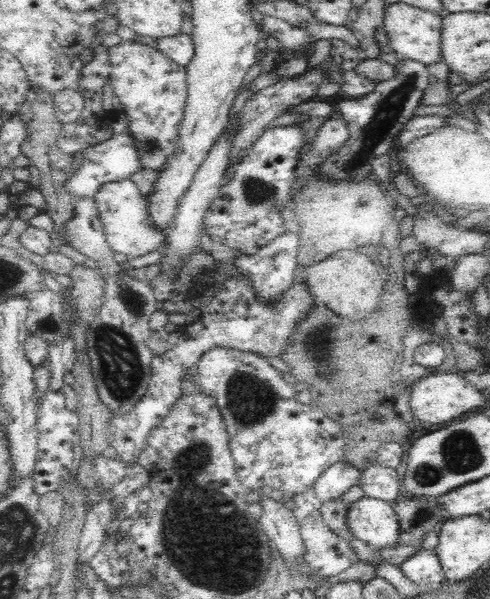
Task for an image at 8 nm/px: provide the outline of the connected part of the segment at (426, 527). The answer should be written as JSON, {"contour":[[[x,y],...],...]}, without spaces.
{"contour":[[[402,496],[394,505],[400,525],[400,536],[395,545],[377,549],[377,554],[386,563],[401,567],[406,560],[422,549],[422,536],[432,529],[437,530],[442,522],[450,518],[434,496]]]}

